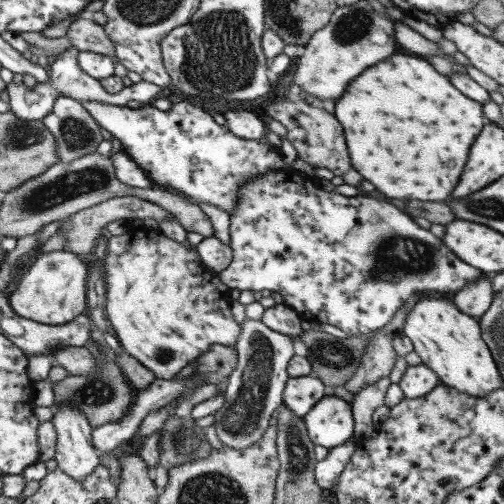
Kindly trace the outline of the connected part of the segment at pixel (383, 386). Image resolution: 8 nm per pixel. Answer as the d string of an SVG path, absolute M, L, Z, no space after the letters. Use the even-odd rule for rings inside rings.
M389 377L379 378L374 384L363 386L354 393L351 402L355 437L367 437L374 428L373 412L384 405L384 396L391 382Z

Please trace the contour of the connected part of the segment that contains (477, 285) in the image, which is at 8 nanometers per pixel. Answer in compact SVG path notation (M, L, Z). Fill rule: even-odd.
M480 278L478 282L468 283L462 290L455 292L453 301L464 313L480 320L481 316L490 308L495 292L492 291L492 280Z

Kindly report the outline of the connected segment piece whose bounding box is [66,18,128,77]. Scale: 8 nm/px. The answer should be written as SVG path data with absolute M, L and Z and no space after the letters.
M77 18L69 25L66 37L70 40L70 44L79 51L89 51L114 58L117 66L116 75L126 76L128 71L119 66L119 60L115 57L114 44L108 38L108 34L104 32L102 25L92 22L92 20Z

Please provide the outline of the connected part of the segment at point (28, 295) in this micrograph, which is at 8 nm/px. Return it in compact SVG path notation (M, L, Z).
M52 245L45 254L29 263L17 282L18 287L10 294L10 306L13 312L23 319L42 324L63 325L73 321L77 316L89 311L86 299L88 271L87 258Z

